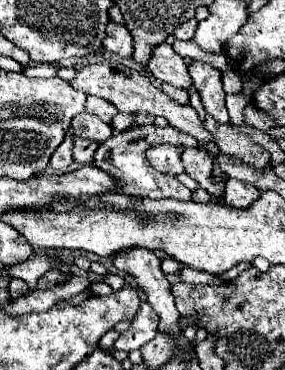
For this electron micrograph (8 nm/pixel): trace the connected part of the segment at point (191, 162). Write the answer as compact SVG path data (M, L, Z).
M186 148L182 154L182 162L186 168L186 174L190 178L194 178L200 188L204 188L210 194L210 202L212 204L220 204L222 194L224 194L224 182L214 182L212 180L212 160L208 158L208 154L200 148Z

